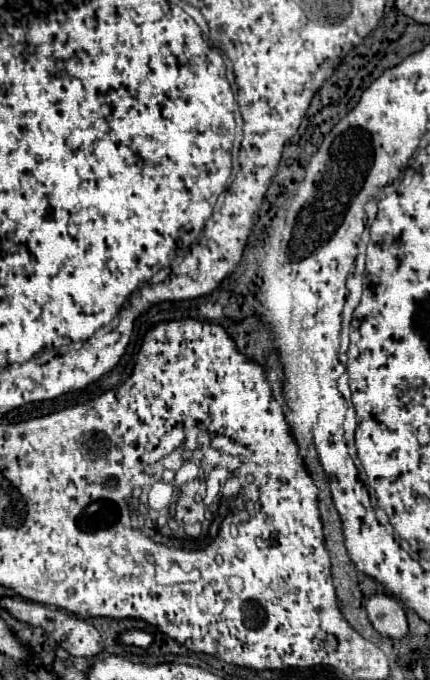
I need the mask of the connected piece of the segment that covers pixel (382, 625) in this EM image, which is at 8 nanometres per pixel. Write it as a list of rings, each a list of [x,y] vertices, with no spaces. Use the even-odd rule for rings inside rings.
[[[375,594],[369,598],[367,616],[373,628],[387,638],[403,638],[407,636],[407,618],[403,608],[393,596],[387,594]]]

